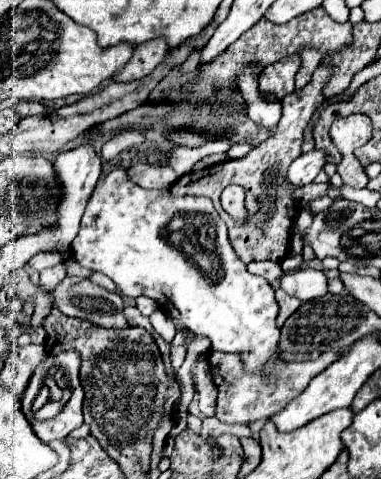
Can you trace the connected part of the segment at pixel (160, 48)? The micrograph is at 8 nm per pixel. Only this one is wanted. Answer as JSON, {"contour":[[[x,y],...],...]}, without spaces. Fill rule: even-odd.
{"contour":[[[155,38],[155,40],[149,40],[141,46],[137,46],[133,50],[133,56],[131,60],[127,62],[127,66],[123,66],[123,70],[119,70],[117,74],[111,76],[113,82],[133,82],[133,80],[139,80],[139,78],[145,78],[147,74],[151,74],[157,64],[165,58],[169,46],[165,44],[163,38]]]}

